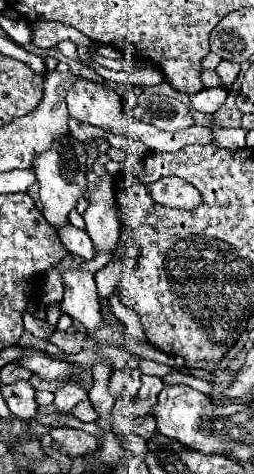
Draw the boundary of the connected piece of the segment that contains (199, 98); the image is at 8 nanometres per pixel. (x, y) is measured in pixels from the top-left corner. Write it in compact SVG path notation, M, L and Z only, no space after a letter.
M216 87L216 89L204 89L196 93L194 97L190 97L190 103L196 111L216 113L224 105L226 97L228 97L228 91L224 87Z

